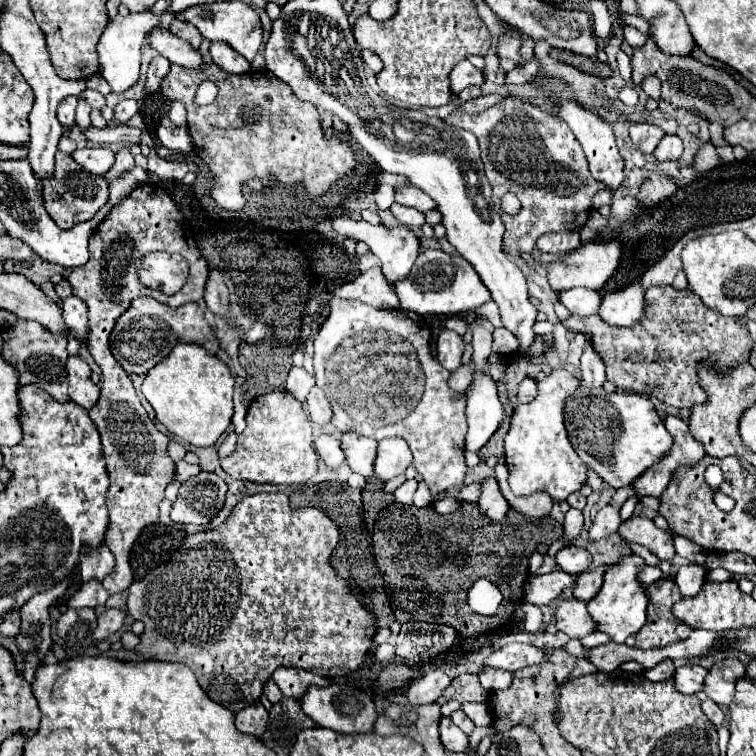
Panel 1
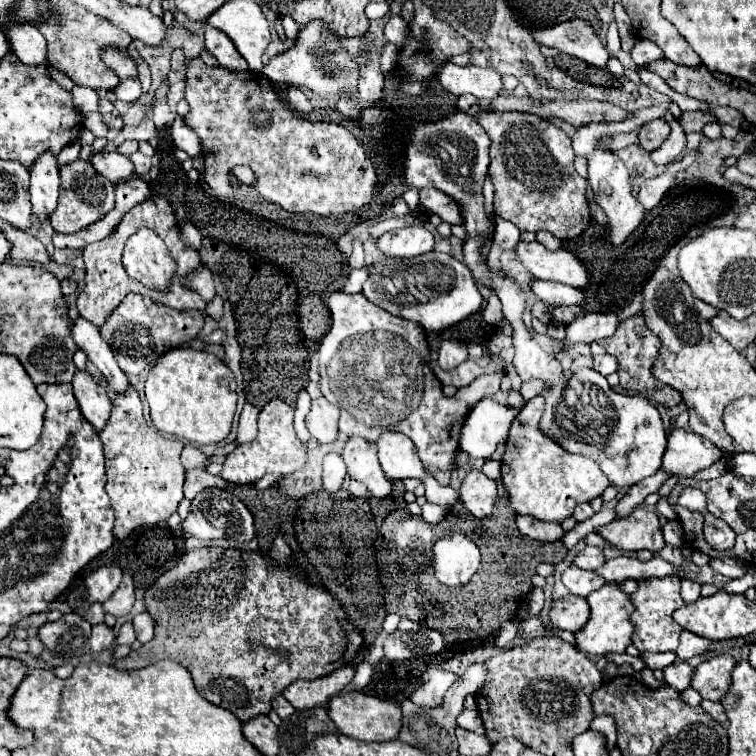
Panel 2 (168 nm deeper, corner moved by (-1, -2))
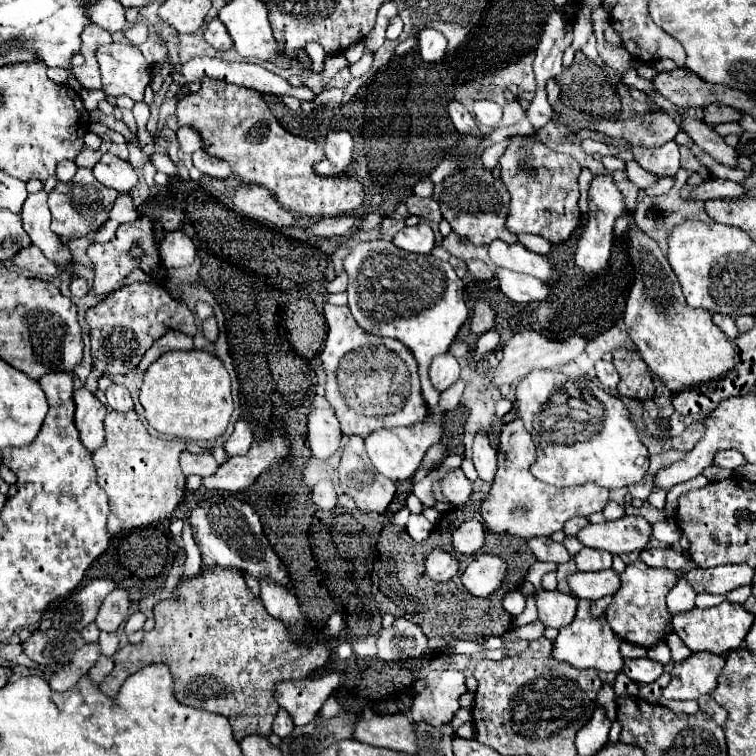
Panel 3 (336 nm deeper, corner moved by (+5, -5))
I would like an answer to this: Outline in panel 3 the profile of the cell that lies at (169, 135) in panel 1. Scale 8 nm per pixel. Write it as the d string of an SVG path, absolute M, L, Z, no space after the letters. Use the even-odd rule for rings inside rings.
M189 127L177 129L177 141L181 145L181 151L185 151L185 153L195 153L197 149L201 149L201 137L197 135L197 131L193 131Z

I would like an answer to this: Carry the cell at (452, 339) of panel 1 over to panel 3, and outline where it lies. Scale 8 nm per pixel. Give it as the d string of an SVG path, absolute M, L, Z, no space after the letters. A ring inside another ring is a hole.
M443 353L433 357L431 369L429 369L429 377L435 389L447 389L449 385L453 385L453 381L459 379L459 363L451 353Z

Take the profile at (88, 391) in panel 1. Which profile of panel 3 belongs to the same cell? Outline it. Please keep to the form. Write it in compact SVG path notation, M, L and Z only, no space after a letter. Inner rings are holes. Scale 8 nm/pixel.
M87 387L75 389L73 401L77 407L75 409L75 425L81 433L81 441L89 451L95 451L105 441L103 417L107 413L107 409Z

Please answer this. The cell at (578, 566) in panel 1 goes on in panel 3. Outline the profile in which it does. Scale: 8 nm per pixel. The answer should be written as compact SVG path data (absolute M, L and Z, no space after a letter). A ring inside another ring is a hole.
M583 547L573 559L575 559L575 565L579 571L603 571L603 569L611 569L613 555L607 551Z

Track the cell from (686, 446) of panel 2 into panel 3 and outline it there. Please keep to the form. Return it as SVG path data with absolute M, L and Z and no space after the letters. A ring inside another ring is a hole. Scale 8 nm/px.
M723 449L723 451L717 451L715 457L713 457L713 465L717 467L727 467L727 469L735 469L739 465L745 465L747 461L741 457L741 453L733 451L733 449Z

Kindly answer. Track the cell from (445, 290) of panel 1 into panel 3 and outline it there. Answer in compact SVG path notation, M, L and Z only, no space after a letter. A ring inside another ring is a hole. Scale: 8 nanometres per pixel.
M385 239L359 243L347 257L347 293L353 317L365 331L393 337L413 351L419 365L423 399L431 409L437 407L439 391L429 381L429 365L435 355L449 349L459 327L469 317L463 301L463 281L447 261L433 255L405 253Z

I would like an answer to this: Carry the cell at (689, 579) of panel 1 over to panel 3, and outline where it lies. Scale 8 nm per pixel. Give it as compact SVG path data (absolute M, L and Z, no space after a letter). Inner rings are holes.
M679 579L677 585L669 591L667 605L669 605L671 615L681 613L681 611L689 611L695 607L695 591L691 589L691 585L685 579Z

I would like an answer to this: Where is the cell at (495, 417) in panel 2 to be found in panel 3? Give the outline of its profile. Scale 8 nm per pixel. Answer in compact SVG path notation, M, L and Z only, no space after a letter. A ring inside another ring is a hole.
M477 431L473 437L473 463L483 481L493 481L497 469L497 451L491 447L487 431Z

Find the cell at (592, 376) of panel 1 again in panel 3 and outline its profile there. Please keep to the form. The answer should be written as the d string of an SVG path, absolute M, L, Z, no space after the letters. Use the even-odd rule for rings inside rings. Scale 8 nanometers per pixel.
M601 359L601 361L595 363L595 371L597 371L597 379L601 381L601 385L603 385L605 389L615 389L615 387L617 387L617 383L619 383L619 373L615 371L613 363Z

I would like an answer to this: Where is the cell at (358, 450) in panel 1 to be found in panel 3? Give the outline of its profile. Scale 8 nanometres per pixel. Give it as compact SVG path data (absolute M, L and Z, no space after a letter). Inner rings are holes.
M349 437L339 463L341 489L351 495L361 511L383 513L395 495L395 485L373 469L363 439Z

